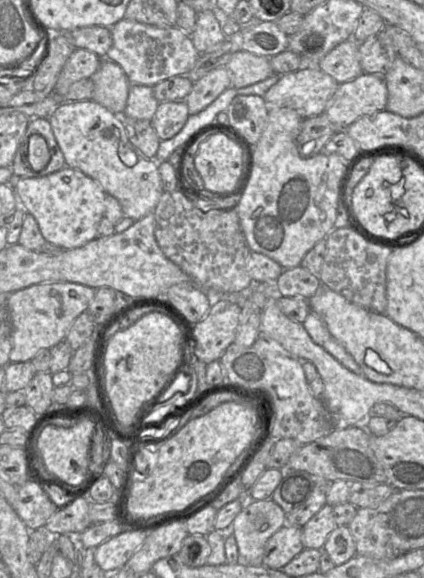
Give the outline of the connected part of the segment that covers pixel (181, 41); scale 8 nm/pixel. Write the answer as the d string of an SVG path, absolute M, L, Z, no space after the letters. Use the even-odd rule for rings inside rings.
M123 18L110 28L112 46L105 59L117 63L131 85L154 87L171 77L188 74L200 57L191 36L174 27L157 27Z

